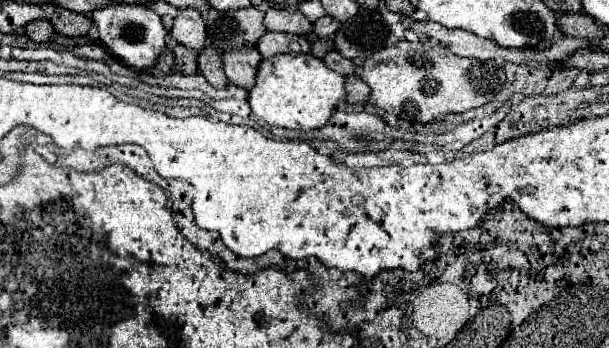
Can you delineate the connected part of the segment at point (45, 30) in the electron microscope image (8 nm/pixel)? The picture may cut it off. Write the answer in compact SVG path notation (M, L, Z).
M32 21L24 31L34 43L48 43L54 35L54 27L50 25L50 21Z

